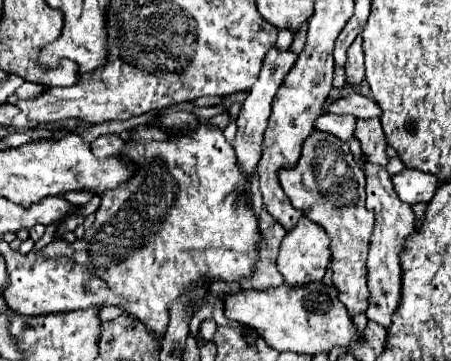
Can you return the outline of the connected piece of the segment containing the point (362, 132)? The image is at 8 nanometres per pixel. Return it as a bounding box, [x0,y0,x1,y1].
[354,119,388,167]

